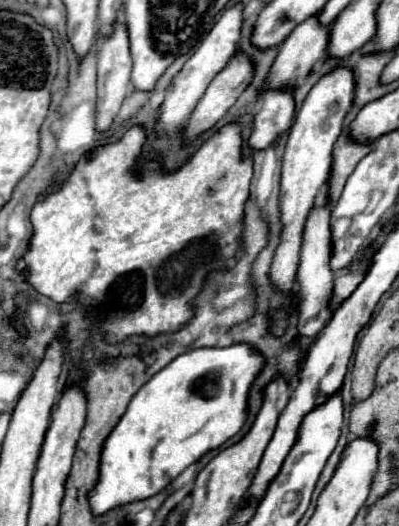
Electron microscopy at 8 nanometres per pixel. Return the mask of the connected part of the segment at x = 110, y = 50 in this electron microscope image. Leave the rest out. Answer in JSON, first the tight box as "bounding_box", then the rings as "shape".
{"bounding_box":[96,23,132,133],"shape":[[[116,23],[114,33],[106,39],[102,39],[98,47],[98,99],[96,99],[96,133],[106,133],[110,125],[114,123],[114,117],[128,93],[130,83],[130,71],[132,71],[132,59],[130,59],[130,45],[128,45],[128,31],[122,23]]]}

